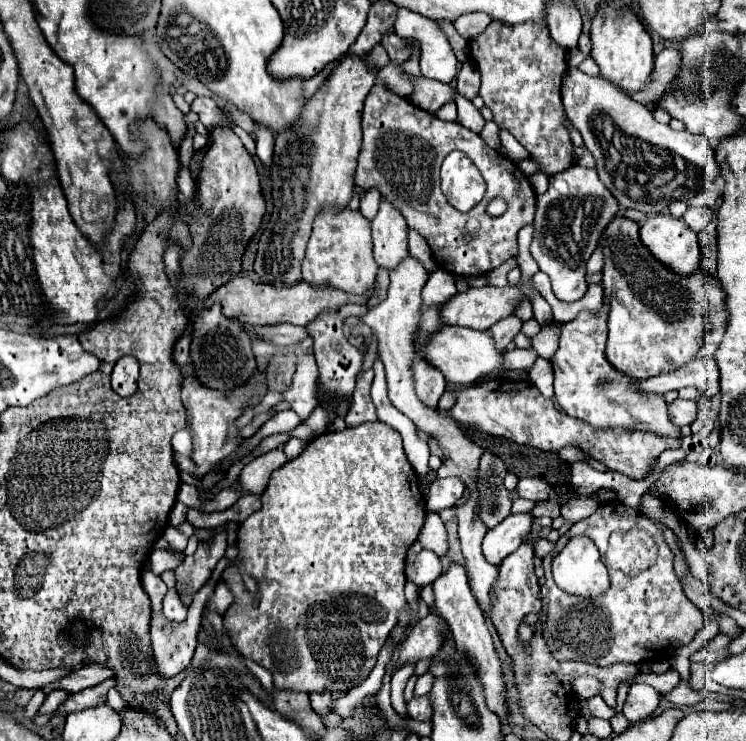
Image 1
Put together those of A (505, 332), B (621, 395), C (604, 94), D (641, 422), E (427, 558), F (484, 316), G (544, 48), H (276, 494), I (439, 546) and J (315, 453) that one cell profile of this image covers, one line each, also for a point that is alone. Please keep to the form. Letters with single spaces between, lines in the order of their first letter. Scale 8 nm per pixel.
A
B D
C
E
F
G
H J
I

